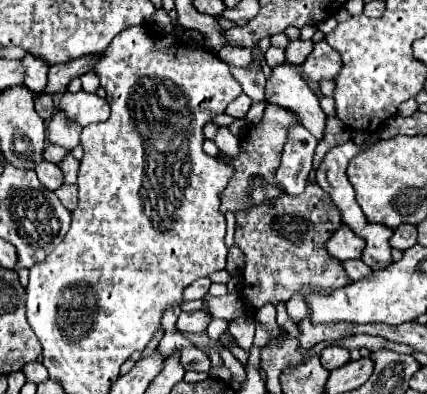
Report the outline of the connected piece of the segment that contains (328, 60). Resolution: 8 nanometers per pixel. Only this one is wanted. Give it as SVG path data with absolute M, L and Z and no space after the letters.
M320 41L314 45L314 51L302 65L302 73L310 81L322 81L322 79L336 79L340 71L340 53L336 53L326 41Z

